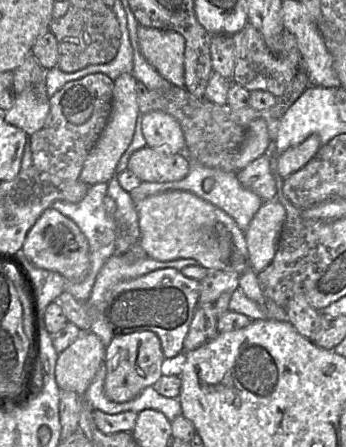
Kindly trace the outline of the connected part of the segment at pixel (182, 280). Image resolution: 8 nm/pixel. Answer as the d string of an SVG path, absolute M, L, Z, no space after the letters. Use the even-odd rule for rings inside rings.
M174 268L158 269L111 286L105 294L103 317L113 336L140 331L154 332L160 339L164 357L171 359L183 352L200 291L200 281L187 278Z

